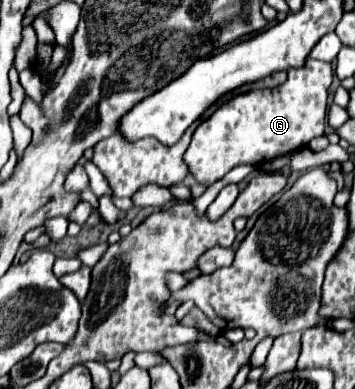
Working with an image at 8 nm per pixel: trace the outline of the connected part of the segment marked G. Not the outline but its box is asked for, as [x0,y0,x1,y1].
[185,58,333,186]

